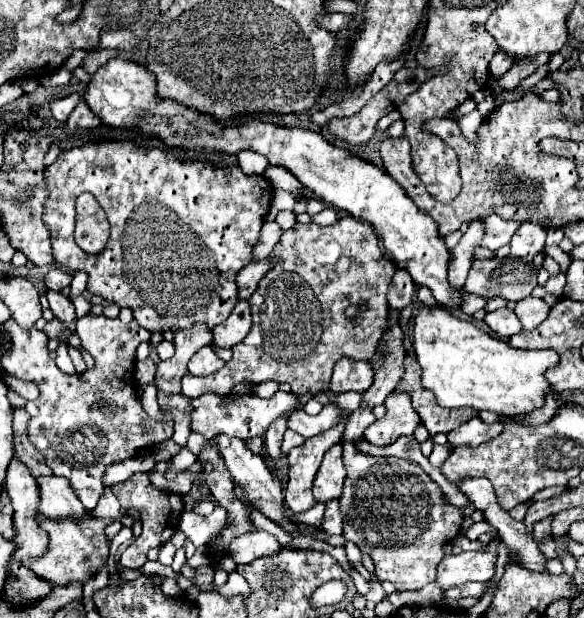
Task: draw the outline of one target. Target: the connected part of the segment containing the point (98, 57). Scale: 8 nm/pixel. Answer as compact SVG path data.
M91 50L81 66L85 68L85 72L95 74L97 68L105 66L111 58L117 58L117 50Z

